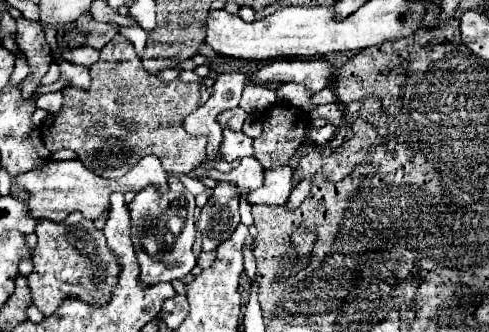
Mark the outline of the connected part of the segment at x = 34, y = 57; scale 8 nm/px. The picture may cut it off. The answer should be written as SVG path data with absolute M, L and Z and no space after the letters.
M25 18L17 20L17 44L27 56L27 64L31 70L51 64L51 50L47 46L43 28L37 22L29 22Z

